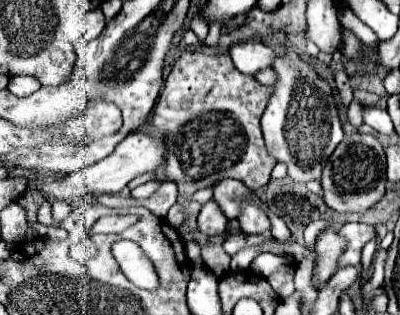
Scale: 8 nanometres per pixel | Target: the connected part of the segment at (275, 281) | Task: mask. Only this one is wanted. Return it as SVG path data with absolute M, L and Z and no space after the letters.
M275 271L267 277L267 281L273 287L273 291L277 293L277 297L281 297L281 299L287 299L295 291L293 271Z

